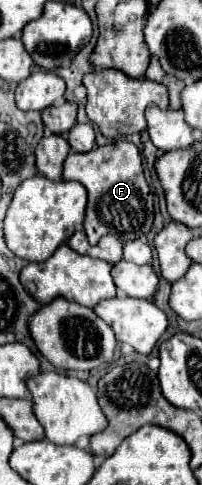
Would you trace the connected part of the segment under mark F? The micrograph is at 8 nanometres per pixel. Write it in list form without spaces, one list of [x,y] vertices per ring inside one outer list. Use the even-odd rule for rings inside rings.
[[[117,140],[85,154],[71,152],[63,166],[63,180],[81,182],[89,192],[85,232],[91,244],[97,244],[105,234],[123,242],[149,234],[155,218],[153,192],[143,174],[143,156],[133,142]]]

